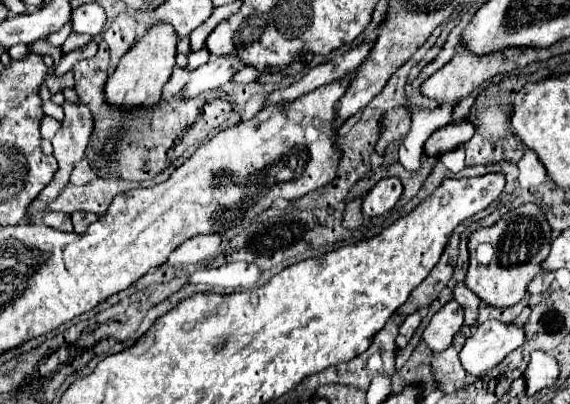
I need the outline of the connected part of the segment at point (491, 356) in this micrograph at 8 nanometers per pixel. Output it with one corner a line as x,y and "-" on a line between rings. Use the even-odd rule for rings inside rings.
486,321
464,343
460,361
472,375
484,375
490,367
496,367
510,351
526,341
524,327
516,327
504,321

